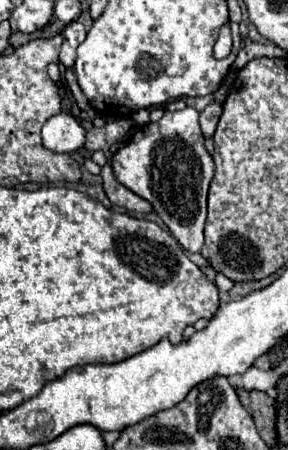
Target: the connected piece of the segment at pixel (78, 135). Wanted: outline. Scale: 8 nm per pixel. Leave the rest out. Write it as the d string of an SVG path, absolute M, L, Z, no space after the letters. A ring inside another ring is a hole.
M61 112L43 124L41 140L51 152L69 154L85 144L85 130L71 114Z

